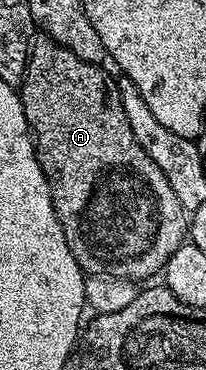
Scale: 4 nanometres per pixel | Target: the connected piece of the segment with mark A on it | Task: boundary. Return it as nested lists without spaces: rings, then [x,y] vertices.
[[[39,36],[32,41],[31,51],[27,54],[27,67],[23,77],[21,87],[21,97],[27,123],[31,126],[31,133],[35,139],[35,158],[41,164],[41,172],[45,172],[45,180],[51,189],[51,199],[57,220],[61,224],[61,232],[65,232],[65,244],[69,244],[69,252],[77,260],[77,264],[87,274],[113,274],[122,278],[140,280],[147,278],[150,274],[158,275],[162,271],[163,265],[173,256],[173,252],[178,246],[184,245],[185,235],[189,230],[189,218],[185,213],[181,200],[173,193],[173,188],[169,188],[169,180],[165,180],[165,174],[153,160],[137,144],[137,136],[133,136],[133,128],[129,128],[129,120],[125,117],[125,104],[121,104],[121,92],[116,75],[110,74],[98,62],[86,62],[81,60],[81,56],[73,56],[61,44],[57,44],[51,38]]]

